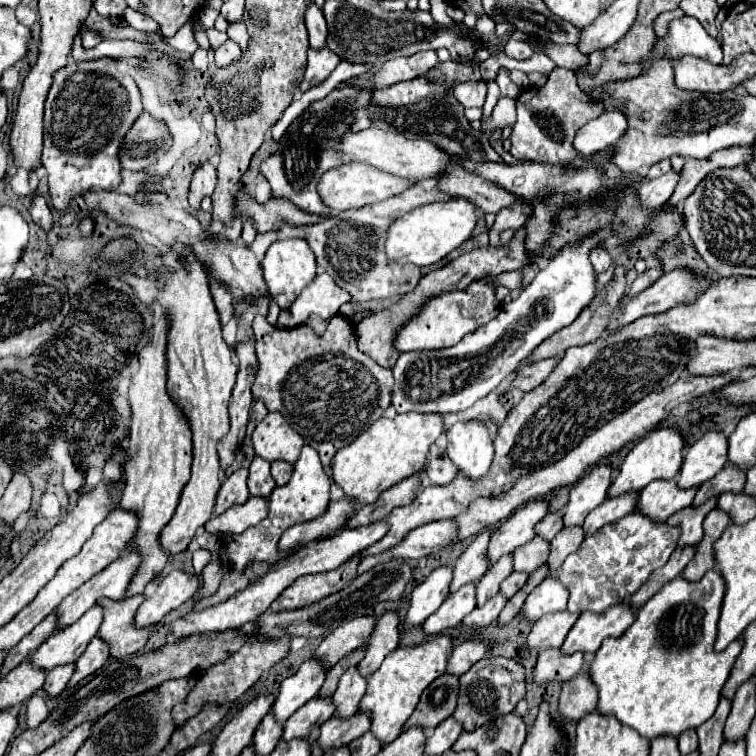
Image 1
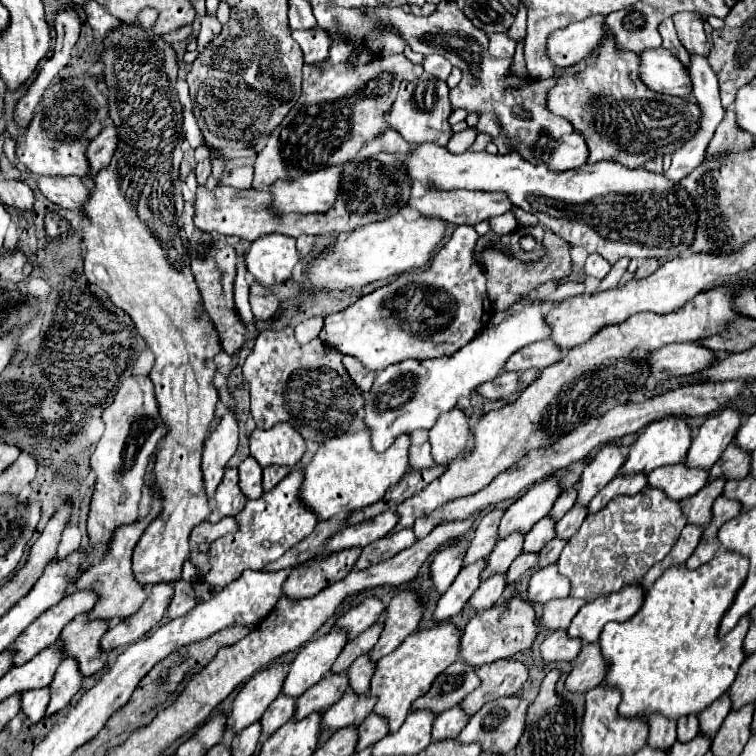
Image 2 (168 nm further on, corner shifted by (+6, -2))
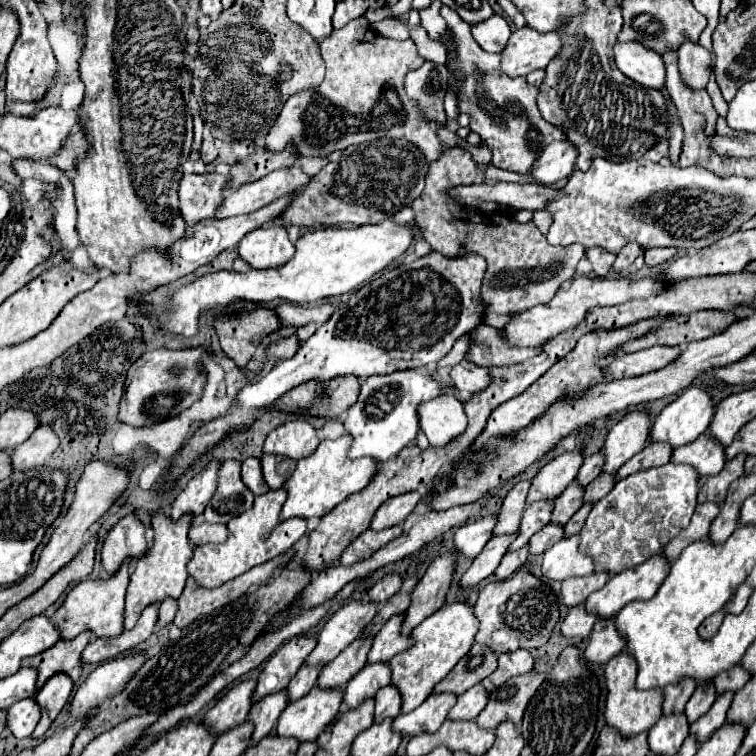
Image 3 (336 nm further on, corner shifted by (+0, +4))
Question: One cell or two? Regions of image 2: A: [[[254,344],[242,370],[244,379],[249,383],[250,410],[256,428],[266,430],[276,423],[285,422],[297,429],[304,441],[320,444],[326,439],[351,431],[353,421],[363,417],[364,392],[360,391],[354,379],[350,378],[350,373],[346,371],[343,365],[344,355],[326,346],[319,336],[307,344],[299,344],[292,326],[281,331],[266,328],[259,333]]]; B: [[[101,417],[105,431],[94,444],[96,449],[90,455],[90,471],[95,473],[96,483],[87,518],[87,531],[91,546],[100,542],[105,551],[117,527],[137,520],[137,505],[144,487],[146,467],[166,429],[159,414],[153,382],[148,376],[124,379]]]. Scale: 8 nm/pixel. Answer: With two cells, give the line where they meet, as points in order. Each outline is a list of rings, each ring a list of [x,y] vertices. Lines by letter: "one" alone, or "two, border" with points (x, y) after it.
A: one
B: one

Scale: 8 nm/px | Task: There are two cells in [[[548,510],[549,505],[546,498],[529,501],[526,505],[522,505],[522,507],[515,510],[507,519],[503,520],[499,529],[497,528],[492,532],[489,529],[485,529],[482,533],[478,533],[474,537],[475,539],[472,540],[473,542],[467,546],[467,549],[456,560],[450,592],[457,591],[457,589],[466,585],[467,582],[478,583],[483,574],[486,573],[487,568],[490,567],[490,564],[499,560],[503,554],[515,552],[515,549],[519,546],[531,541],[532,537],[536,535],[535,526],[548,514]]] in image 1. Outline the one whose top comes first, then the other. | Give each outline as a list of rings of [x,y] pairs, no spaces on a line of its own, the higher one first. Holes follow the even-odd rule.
[[[546,498],[529,501],[501,522],[499,529],[492,531],[488,546],[488,561],[495,563],[506,553],[515,552],[521,545],[535,537],[535,526],[548,514]]]
[[[489,529],[478,533],[472,540],[473,542],[456,560],[450,592],[457,591],[467,582],[478,583],[486,573],[487,568],[490,567],[488,546],[490,546],[491,535],[492,532]]]

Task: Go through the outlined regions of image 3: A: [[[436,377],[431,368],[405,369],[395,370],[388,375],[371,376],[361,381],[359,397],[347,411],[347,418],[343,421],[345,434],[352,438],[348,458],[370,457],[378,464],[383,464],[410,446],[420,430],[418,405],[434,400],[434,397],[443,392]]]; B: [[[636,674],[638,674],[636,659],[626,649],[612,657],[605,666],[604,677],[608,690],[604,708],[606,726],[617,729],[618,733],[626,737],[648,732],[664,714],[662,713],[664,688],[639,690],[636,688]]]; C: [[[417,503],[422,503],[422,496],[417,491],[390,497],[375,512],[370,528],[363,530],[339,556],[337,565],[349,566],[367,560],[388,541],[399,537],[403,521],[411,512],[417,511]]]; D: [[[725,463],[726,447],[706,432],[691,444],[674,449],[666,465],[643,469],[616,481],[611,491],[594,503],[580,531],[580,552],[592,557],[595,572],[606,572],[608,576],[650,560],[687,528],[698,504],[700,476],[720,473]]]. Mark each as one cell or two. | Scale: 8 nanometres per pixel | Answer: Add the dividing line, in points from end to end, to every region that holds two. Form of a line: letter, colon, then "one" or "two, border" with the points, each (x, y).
A: one
B: one
C: two, border (400, 525), (398, 523), (382, 529), (369, 528)
D: two, border (670, 462), (690, 464), (700, 475)

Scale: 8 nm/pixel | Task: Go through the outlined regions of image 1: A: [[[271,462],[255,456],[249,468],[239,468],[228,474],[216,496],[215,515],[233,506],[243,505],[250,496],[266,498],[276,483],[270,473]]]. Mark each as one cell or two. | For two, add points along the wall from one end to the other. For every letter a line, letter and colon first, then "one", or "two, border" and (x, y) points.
A: two, border (248, 468), (246, 486), (250, 495)

